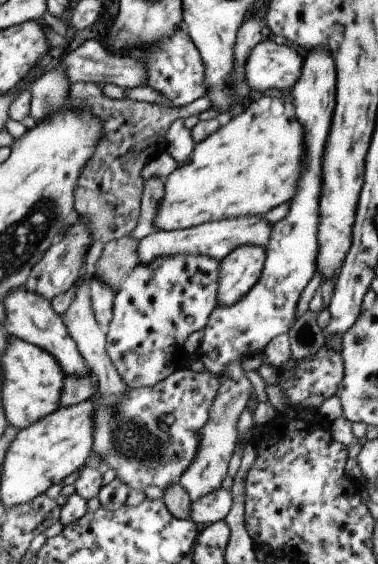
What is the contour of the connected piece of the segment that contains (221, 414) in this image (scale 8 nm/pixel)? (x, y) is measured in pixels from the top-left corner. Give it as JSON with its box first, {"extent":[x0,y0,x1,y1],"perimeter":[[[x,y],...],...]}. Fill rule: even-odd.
{"extent":[178,361,253,501],"perimeter":[[[240,361],[230,363],[230,367],[224,371],[226,379],[221,382],[220,389],[212,401],[210,407],[210,419],[206,421],[206,425],[200,429],[200,445],[196,451],[196,457],[192,459],[192,463],[188,465],[188,469],[182,473],[178,479],[180,485],[186,489],[186,493],[190,495],[191,501],[200,499],[202,495],[212,493],[222,487],[222,481],[228,473],[228,462],[236,449],[238,442],[237,423],[240,414],[250,401],[250,393],[253,387],[248,377],[244,375],[245,371],[240,367]]]}

